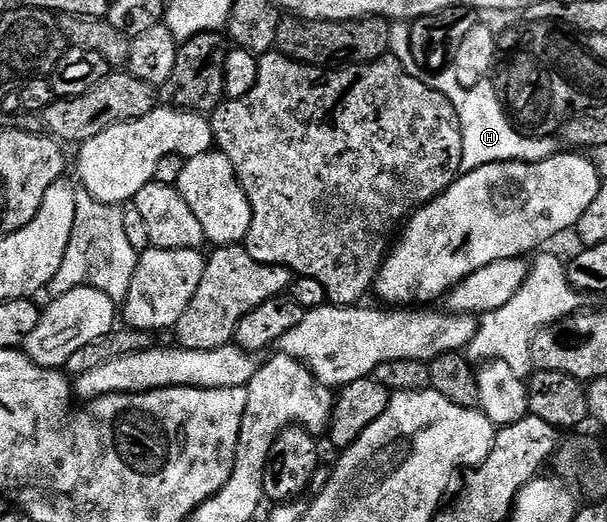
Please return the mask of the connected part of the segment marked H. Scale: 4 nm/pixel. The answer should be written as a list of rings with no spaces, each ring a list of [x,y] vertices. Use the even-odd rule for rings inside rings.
[[[393,21],[389,30],[389,46],[391,55],[404,66],[404,70],[424,80],[438,92],[445,94],[456,110],[457,120],[461,126],[461,166],[459,171],[471,172],[480,166],[495,164],[498,161],[528,161],[538,163],[544,158],[556,156],[562,150],[561,141],[554,136],[531,136],[516,128],[507,114],[494,88],[491,79],[480,78],[473,81],[471,87],[460,84],[459,73],[452,68],[439,72],[427,73],[411,54],[410,24],[407,21]]]

